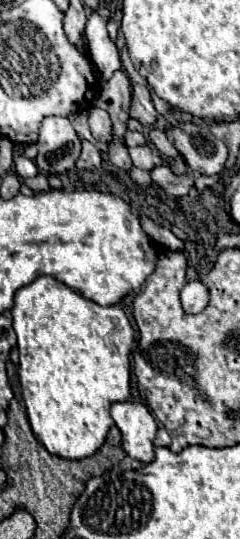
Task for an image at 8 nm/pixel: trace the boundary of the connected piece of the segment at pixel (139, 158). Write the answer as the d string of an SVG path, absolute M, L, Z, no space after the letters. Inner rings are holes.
M137 146L137 148L129 148L131 158L135 162L137 168L141 170L153 170L157 166L171 166L171 162L167 158L163 158L157 150L153 150L151 146Z

